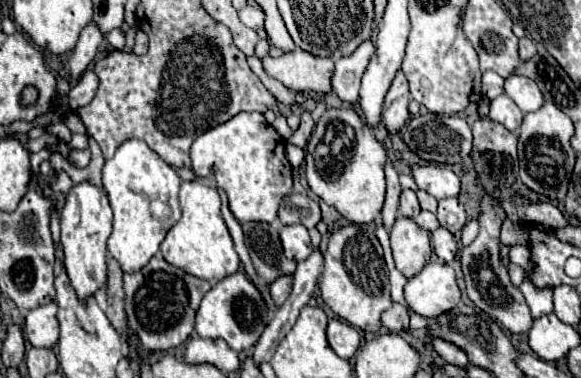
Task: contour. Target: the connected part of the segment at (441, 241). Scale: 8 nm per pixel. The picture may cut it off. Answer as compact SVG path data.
M439 226L435 232L431 232L431 244L433 244L435 254L445 262L453 262L459 252L457 238L443 226Z

